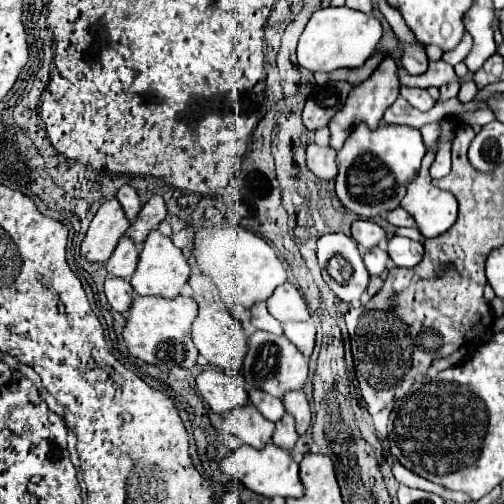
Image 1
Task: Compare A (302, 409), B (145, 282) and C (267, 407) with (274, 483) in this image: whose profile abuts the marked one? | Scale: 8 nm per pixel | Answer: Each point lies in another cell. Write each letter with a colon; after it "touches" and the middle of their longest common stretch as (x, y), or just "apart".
A: apart
B: apart
C: apart

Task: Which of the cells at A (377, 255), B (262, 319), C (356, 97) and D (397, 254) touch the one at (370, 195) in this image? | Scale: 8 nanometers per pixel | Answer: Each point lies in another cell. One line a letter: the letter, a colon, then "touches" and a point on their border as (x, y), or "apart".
A: apart
B: apart
C: touches (354, 128)
D: apart

